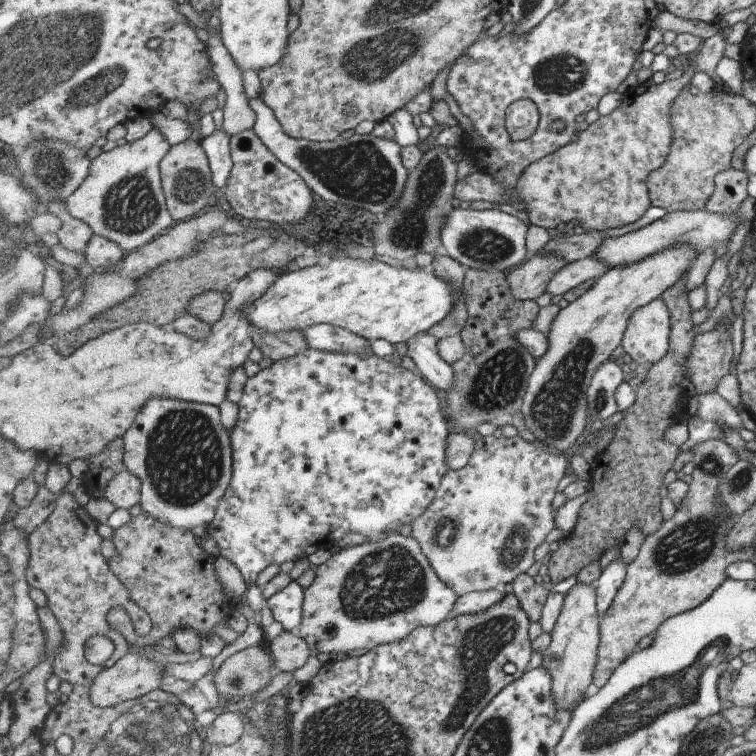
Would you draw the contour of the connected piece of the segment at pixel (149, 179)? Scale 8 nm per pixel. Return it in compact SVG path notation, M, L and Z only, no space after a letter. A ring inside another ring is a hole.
M156 126L145 138L125 146L116 147L111 152L104 152L94 159L90 178L80 189L68 198L67 206L71 215L88 223L95 234L116 240L127 254L138 251L176 226L176 221L169 208L161 172L162 160L170 155L172 144Z

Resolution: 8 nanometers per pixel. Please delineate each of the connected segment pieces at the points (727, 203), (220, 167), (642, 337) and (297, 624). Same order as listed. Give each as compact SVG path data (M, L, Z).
M730 167L716 176L714 194L703 207L706 212L730 214L739 210L740 204L746 200L749 175L745 171Z
M221 126L205 139L205 151L209 153L217 189L228 187L232 170L234 170L232 138L234 134L228 134Z
M660 297L638 308L629 320L620 347L637 367L665 358L670 343L670 314Z
M292 582L285 590L270 598L268 608L287 631L297 632L304 624L307 590L300 582Z

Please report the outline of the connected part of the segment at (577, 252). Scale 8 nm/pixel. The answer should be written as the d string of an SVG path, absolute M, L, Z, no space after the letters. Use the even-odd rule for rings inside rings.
M590 230L582 235L566 235L565 237L555 236L546 246L546 252L564 256L570 263L585 260L600 250L604 242L604 231Z

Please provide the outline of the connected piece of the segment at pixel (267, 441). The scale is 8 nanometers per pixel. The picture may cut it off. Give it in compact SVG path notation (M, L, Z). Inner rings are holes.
M308 348L308 350L300 352L298 356L276 360L270 368L261 370L258 374L256 374L256 376L248 380L244 392L244 400L240 402L240 422L238 422L236 430L234 430L234 432L230 432L230 434L232 434L232 448L234 448L234 479L232 480L232 484L230 484L229 492L226 496L224 496L224 498L222 498L222 504L220 504L220 508L218 508L216 518L214 518L214 521L210 524L210 526L214 526L212 538L214 538L214 540L218 543L218 546L220 547L220 554L238 567L248 585L256 586L256 580L260 578L260 574L262 574L264 570L268 570L272 564L278 564L281 566L281 564L284 564L285 562L294 561L296 559L306 559L308 556L316 554L318 550L334 548L338 540L346 536L348 532L356 532L365 536L373 536L379 533L398 534L404 526L412 527L414 522L416 522L420 516L424 516L424 514L430 510L430 506L434 504L434 500L436 500L436 496L438 495L438 490L440 490L442 486L442 482L451 470L450 462L448 462L448 442L450 442L450 436L452 436L450 433L452 432L452 429L450 428L449 422L450 419L446 415L446 405L443 393L430 384L430 382L426 382L421 372L418 370L408 370L407 368L404 368L402 364L395 364L392 362L390 357L380 358L376 356L376 354L374 354L374 356L360 356L360 354L356 354L354 350L352 350L352 352L327 352L314 348Z

